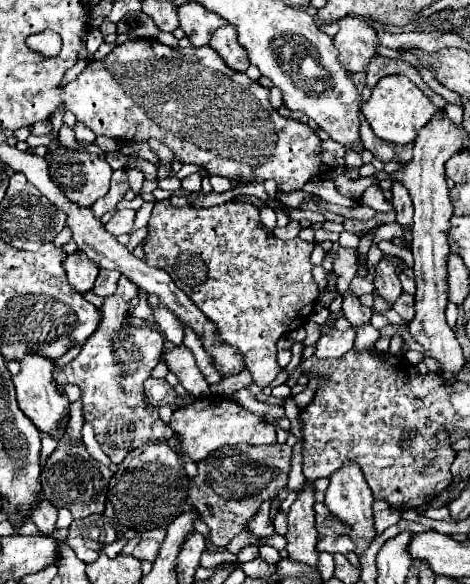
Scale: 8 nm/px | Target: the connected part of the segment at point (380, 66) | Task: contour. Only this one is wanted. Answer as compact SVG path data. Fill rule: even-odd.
M377 57L369 63L369 71L367 71L367 87L373 87L381 77L387 75L405 75L410 81L416 85L438 108L445 108L446 101L432 91L419 77L417 69L411 67L405 61L395 61L395 59L387 59L387 57Z

